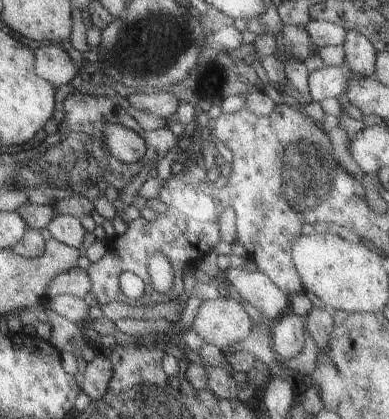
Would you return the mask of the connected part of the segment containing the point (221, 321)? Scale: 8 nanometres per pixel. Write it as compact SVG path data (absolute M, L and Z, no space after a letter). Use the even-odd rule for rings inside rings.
M219 296L201 302L195 311L191 330L205 345L223 349L247 337L253 326L241 304L229 296Z

